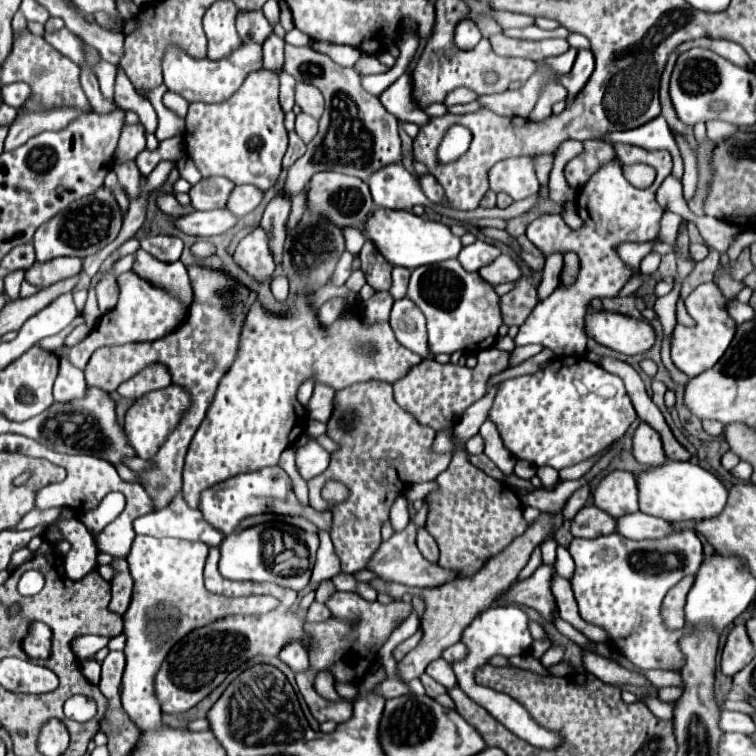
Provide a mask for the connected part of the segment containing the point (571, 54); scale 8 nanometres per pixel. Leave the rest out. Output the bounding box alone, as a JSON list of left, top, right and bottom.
[543,49,577,77]

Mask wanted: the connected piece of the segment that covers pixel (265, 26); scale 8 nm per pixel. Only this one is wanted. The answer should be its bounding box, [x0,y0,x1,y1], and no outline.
[237,11,271,43]

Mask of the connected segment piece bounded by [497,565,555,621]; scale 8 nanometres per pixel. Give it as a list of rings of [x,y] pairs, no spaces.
[[[541,565],[531,577],[527,579],[517,579],[497,601],[515,601],[519,605],[525,607],[533,607],[537,609],[545,619],[553,621],[551,611],[555,607],[555,599],[553,593],[549,589],[551,583],[551,567]]]

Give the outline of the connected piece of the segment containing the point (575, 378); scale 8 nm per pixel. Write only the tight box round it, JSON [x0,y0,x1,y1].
[487,357,637,471]

